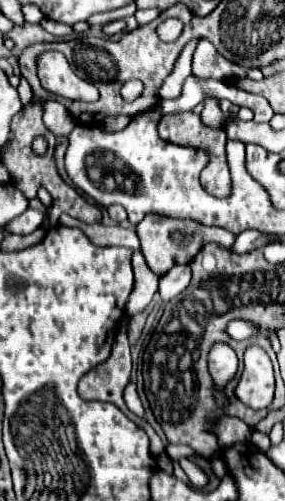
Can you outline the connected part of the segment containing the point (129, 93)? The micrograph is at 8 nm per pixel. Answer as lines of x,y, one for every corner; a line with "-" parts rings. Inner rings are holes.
129,80
121,88
121,96
126,102
133,102
143,93
143,83
139,80

